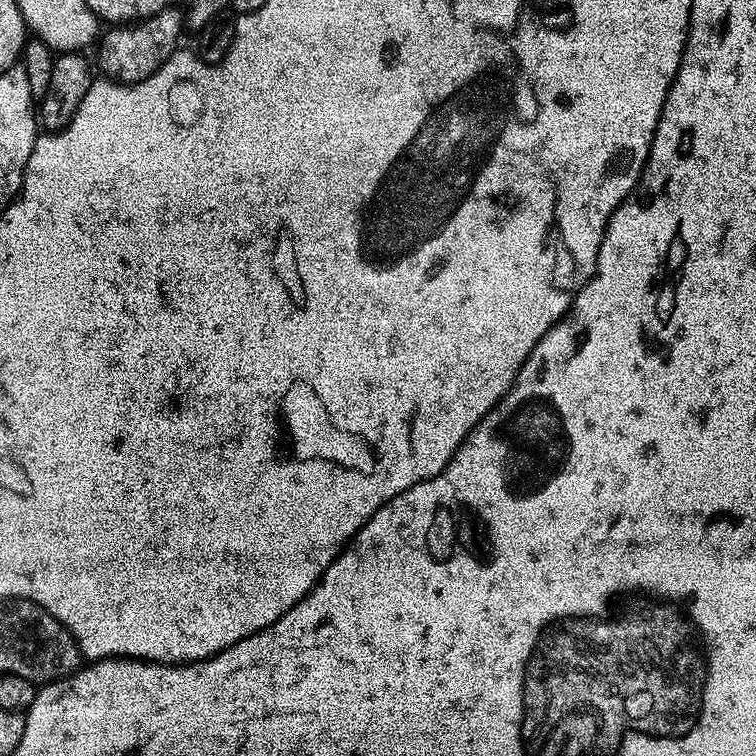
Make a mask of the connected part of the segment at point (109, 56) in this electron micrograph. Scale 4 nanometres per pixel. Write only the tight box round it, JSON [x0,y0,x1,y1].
[100,7,182,84]

